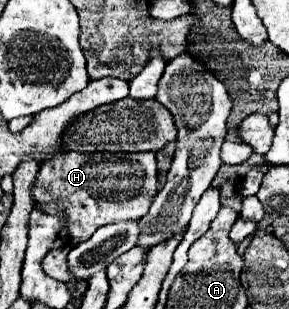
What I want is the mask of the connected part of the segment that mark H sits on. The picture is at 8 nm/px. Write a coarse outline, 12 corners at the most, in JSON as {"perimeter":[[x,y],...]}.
{"perimeter":[[66,151],[42,163],[34,207],[74,243],[142,219],[154,153]]}

